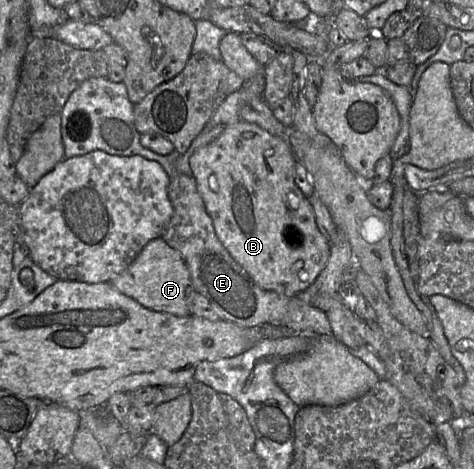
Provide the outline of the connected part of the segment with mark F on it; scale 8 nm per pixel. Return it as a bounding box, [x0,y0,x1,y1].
[109,237,197,317]

